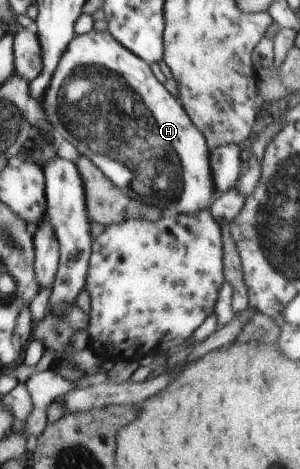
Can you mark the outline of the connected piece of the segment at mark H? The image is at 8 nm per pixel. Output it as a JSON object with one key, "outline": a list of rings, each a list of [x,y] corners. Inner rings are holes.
{"outline":[[[92,30],[85,34],[78,34],[68,44],[66,51],[62,54],[57,68],[51,77],[49,86],[45,91],[45,96],[41,99],[41,109],[45,111],[45,120],[51,125],[58,140],[66,140],[77,147],[80,156],[86,157],[89,161],[96,164],[96,167],[112,181],[127,196],[141,198],[141,203],[158,207],[164,215],[173,216],[174,214],[195,215],[202,209],[209,208],[212,194],[216,193],[212,169],[210,166],[210,149],[207,146],[202,132],[192,123],[190,116],[186,113],[183,105],[177,97],[174,97],[166,86],[158,81],[154,76],[150,64],[147,64],[141,57],[132,53],[126,46],[123,46],[108,30]]]}

